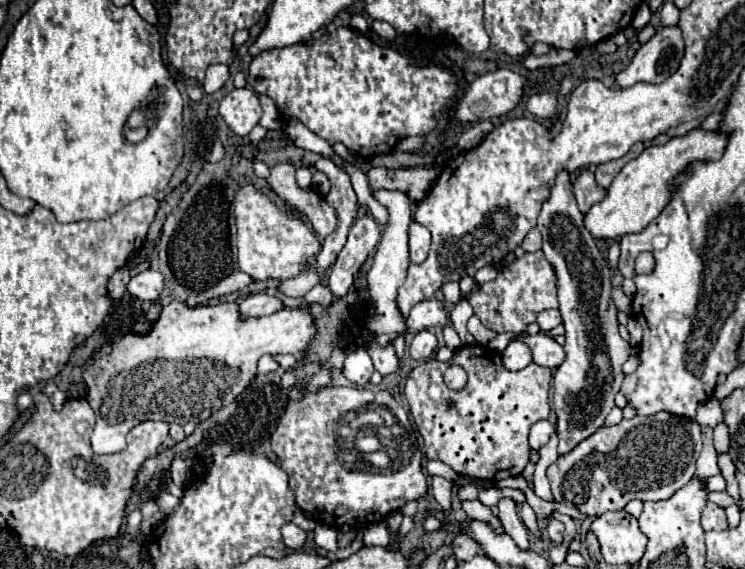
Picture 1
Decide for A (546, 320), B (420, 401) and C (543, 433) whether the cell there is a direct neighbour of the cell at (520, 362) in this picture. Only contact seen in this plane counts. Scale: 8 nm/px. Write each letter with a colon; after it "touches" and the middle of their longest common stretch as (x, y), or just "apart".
A: apart
B: touches (510, 369)
C: apart

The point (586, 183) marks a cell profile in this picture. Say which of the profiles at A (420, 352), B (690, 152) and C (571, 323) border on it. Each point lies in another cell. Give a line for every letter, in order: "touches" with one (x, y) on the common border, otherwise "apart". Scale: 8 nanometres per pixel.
A: apart
B: touches (597, 202)
C: touches (576, 201)

